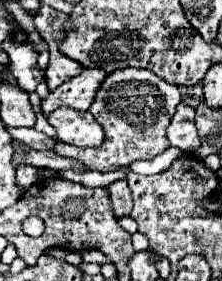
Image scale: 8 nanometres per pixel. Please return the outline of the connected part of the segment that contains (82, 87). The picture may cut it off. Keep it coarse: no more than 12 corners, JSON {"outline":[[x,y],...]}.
{"outline":[[83,69],[43,99],[43,113],[59,107],[87,111],[103,69]]}

